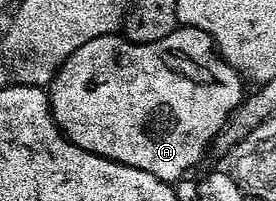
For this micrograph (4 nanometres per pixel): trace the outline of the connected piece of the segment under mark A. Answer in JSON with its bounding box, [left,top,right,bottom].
[47,25,247,183]

